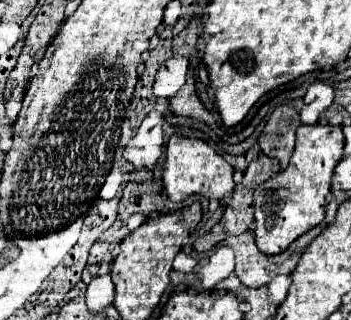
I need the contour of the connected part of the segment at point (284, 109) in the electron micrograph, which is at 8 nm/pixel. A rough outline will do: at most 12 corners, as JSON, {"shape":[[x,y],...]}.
{"shape":[[294,106],[272,112],[260,150],[282,170],[294,152],[302,122]]}

